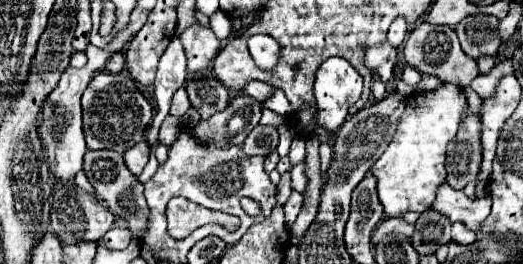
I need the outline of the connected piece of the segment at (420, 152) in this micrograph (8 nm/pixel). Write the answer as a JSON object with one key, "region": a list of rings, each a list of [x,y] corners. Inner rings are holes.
{"region":[[[442,83],[434,91],[416,91],[408,95],[404,103],[406,109],[388,149],[370,167],[370,173],[376,177],[376,191],[386,219],[400,217],[408,211],[422,213],[432,207],[436,189],[446,181],[446,145],[450,139],[454,139],[454,133],[458,131],[462,115],[468,107],[464,91],[450,83]]]}

